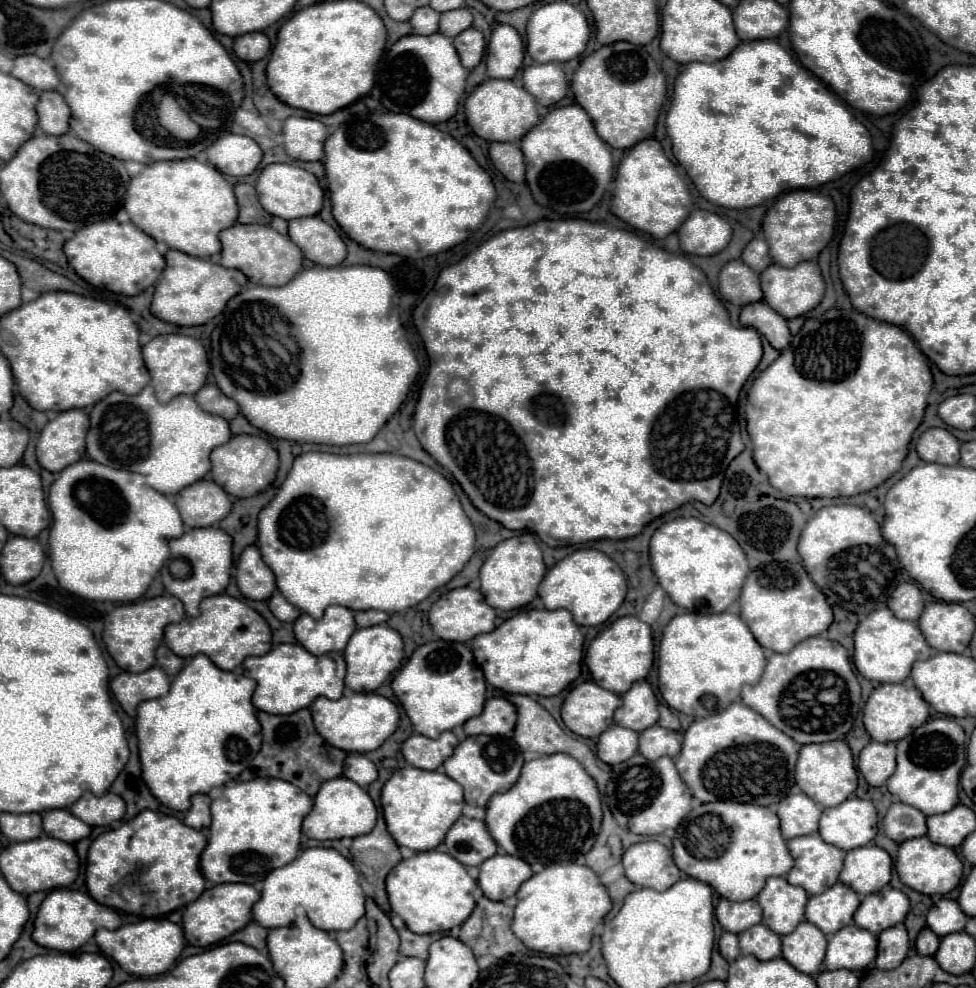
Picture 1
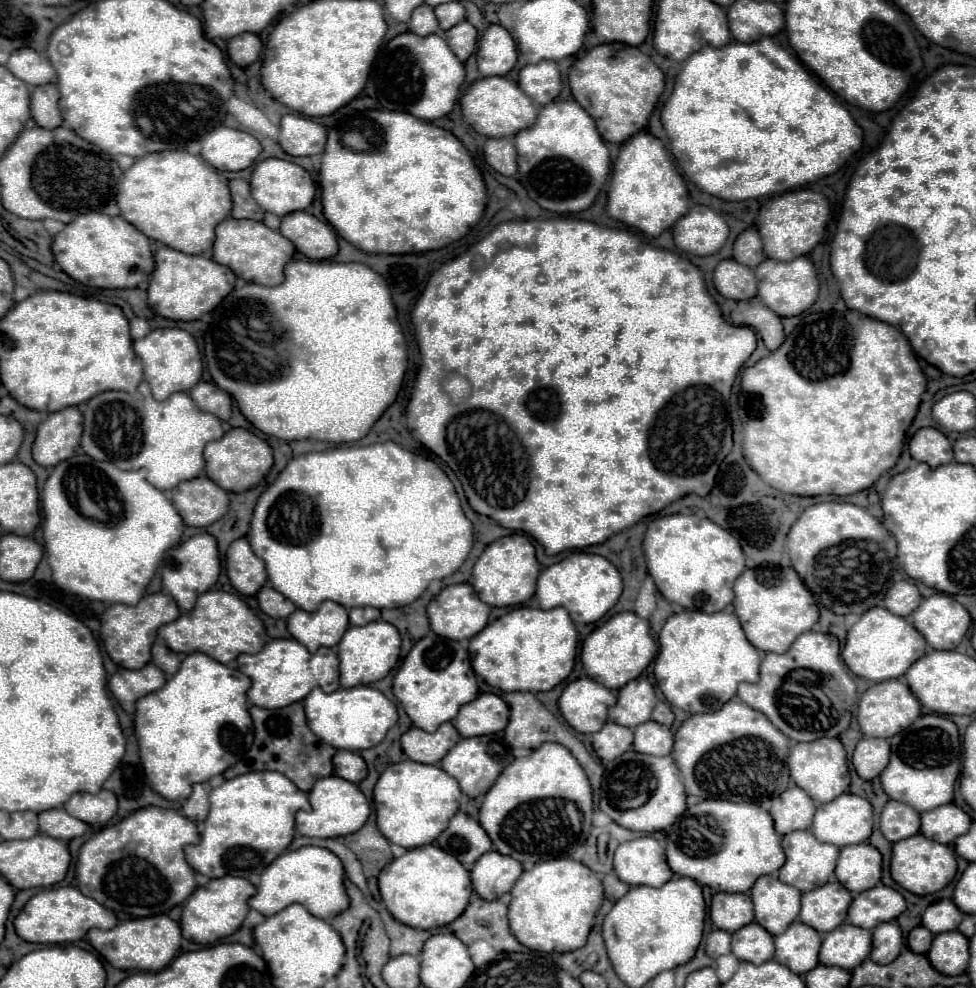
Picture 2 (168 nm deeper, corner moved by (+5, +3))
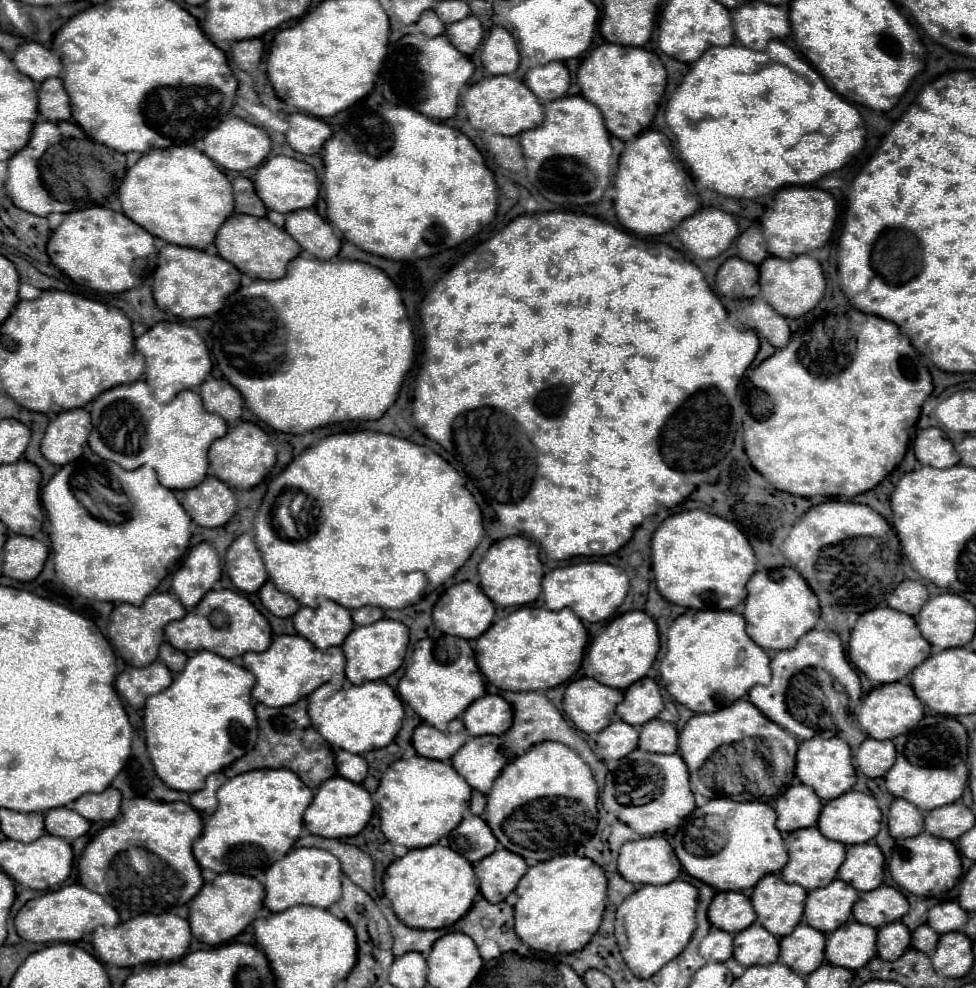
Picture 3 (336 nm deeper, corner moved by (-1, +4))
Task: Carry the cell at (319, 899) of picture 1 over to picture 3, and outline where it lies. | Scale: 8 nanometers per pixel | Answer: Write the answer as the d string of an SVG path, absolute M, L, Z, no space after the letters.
M293 847L285 857L277 859L265 879L265 907L273 913L285 911L291 905L307 903L321 909L331 909L341 899L341 861L333 853L319 847Z

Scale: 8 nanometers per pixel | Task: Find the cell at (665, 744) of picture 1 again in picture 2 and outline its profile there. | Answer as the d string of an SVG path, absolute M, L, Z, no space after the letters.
M649 720L643 726L635 728L633 748L643 754L667 756L673 750L673 734L671 734L669 726L663 726L663 724Z

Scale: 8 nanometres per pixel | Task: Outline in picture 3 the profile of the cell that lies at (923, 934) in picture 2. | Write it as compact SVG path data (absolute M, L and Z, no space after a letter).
M921 925L921 927L915 929L911 945L915 949L919 949L919 951L931 953L937 947L937 941L939 941L939 933L933 927L929 927L929 925Z

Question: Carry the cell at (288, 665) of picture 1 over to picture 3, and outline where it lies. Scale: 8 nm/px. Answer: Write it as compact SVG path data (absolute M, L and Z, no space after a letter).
M279 635L269 645L269 649L261 653L245 653L243 665L251 673L255 673L257 683L251 689L251 695L255 701L265 703L269 707L283 707L291 705L303 697L307 697L311 691L321 687L323 683L333 683L341 687L345 683L345 655L339 647L329 647L327 651L317 649L311 641L305 641L301 635Z

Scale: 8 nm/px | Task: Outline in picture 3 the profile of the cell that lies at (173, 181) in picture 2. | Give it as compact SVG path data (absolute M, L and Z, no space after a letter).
M181 145L171 149L151 149L145 153L129 171L125 181L119 187L119 199L123 203L123 213L145 227L151 235L165 239L167 243L205 249L217 237L223 221L231 215L235 207L235 197L231 189L231 181L223 171L217 169L205 153L197 151L193 145Z

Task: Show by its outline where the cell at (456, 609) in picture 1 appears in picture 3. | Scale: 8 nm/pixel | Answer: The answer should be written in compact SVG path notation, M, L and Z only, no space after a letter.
M461 581L457 585L453 585L451 589L444 591L439 597L433 609L433 622L434 625L437 625L437 629L441 629L447 635L475 639L493 624L495 613L493 601L489 601L489 597L485 597L485 593L481 593L479 585L475 585L471 581Z

